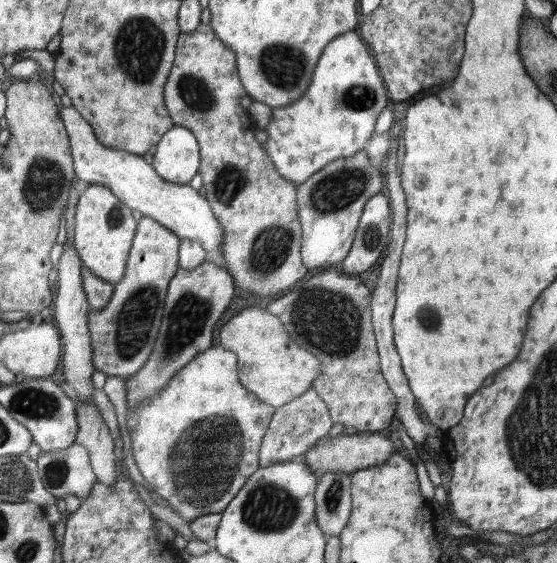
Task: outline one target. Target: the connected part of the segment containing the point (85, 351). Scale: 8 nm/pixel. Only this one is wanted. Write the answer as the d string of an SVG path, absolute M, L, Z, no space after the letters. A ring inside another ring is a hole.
M62 233L61 241L64 245L63 254L59 258L59 271L57 290L54 292L53 323L59 328L60 338L63 341L65 379L78 393L79 401L92 402L94 383L92 375L96 369L93 367L93 354L91 336L88 330L88 315L91 311L87 296L82 284L83 262L74 246L67 246L67 238Z

